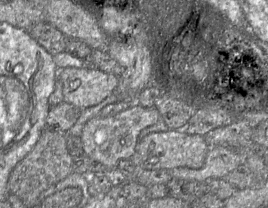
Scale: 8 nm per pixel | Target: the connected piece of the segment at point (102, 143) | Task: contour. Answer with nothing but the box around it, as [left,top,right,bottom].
[81,102,160,170]

